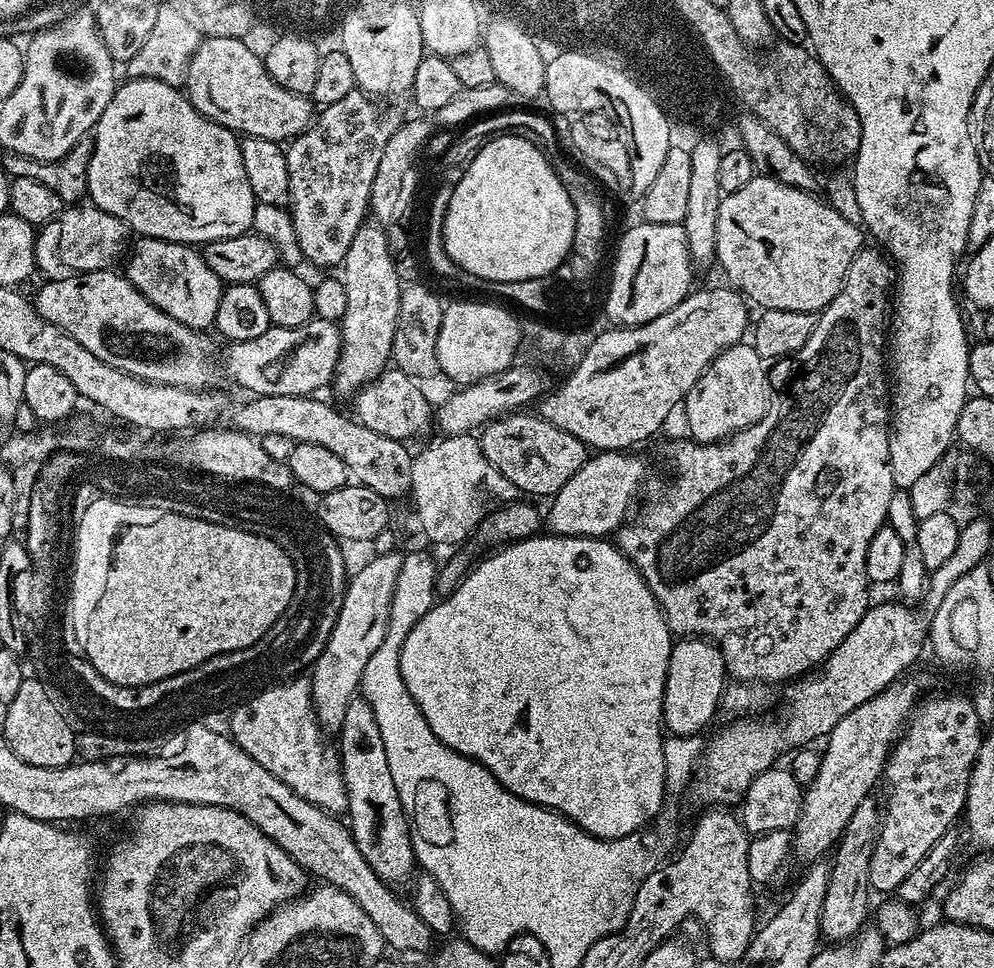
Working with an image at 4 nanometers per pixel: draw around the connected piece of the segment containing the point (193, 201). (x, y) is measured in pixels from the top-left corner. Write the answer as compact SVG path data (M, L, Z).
M154 78L125 79L110 98L110 106L106 106L106 110L102 110L102 118L96 123L94 135L96 141L94 142L94 154L90 158L87 199L106 214L112 214L115 218L124 220L133 233L162 238L179 244L203 246L222 238L234 238L251 229L257 203L254 198L254 190L250 190L250 181L246 178L246 166L234 163L234 134L226 126L201 114L177 85L158 82Z

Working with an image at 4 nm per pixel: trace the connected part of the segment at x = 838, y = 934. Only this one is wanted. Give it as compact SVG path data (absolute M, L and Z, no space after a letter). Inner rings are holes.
M875 795L862 798L862 802L858 802L858 807L854 810L854 814L850 814L850 822L846 822L846 830L842 830L839 840L836 841L836 847L831 853L830 859L830 882L826 886L826 898L822 898L822 912L820 914L820 934L825 941L843 942L851 940L861 928L865 927L867 918L870 916L870 904L868 908L868 892L870 893L870 862L872 855L876 849L876 843L880 837L882 827L882 819L880 820L880 808L882 812L882 804L876 801Z

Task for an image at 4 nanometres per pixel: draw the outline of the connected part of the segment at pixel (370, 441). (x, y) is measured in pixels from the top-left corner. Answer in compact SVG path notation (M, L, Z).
M258 396L255 398L248 398L248 401L241 406L236 412L236 422L234 428L237 432L245 432L248 436L255 436L257 438L265 436L266 434L286 434L286 438L295 440L298 444L313 444L314 446L322 446L330 454L338 454L338 458L342 458L344 466L348 468L348 475L357 484L365 484L370 490L374 490L378 494L382 494L384 499L389 502L395 502L399 496L407 497L412 490L412 458L413 453L407 452L405 445L401 441L394 438L385 438L383 434L377 434L375 430L366 430L366 426L362 426L359 420L353 418L351 415L343 416L340 412L335 412L330 405L324 400L316 400L320 398L313 398L312 396Z

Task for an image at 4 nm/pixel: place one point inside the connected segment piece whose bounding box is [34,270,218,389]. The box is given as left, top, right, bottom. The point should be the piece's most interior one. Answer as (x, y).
(103, 310)

